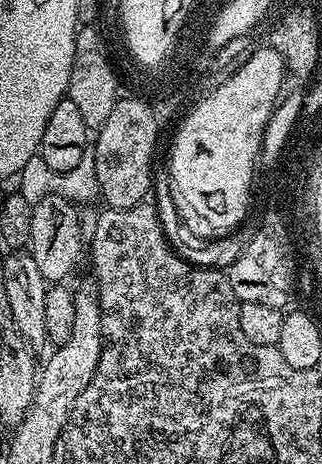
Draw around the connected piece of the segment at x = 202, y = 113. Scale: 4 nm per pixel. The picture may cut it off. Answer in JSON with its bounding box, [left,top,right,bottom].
[170,45,284,223]

